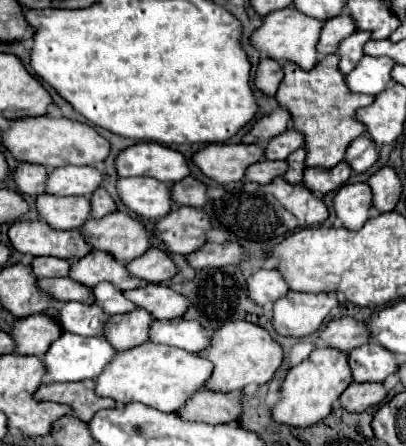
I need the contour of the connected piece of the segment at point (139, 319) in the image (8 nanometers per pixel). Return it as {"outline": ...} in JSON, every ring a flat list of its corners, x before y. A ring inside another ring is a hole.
{"outline":[[135,309,125,315,113,315,105,323,103,337,117,349,125,351,149,341,149,325,153,317,145,309]]}

